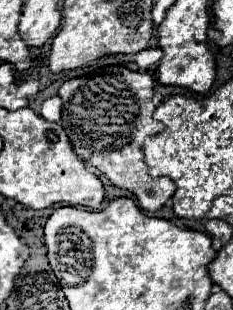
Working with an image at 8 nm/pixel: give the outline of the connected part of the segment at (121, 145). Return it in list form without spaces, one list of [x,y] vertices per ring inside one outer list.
[[[108,66],[94,76],[68,80],[60,86],[62,98],[62,128],[66,130],[72,148],[80,160],[86,160],[114,186],[132,192],[142,210],[160,210],[176,192],[170,178],[152,178],[144,162],[144,140],[164,130],[164,124],[154,120],[154,80],[146,72],[132,72],[124,66]]]

